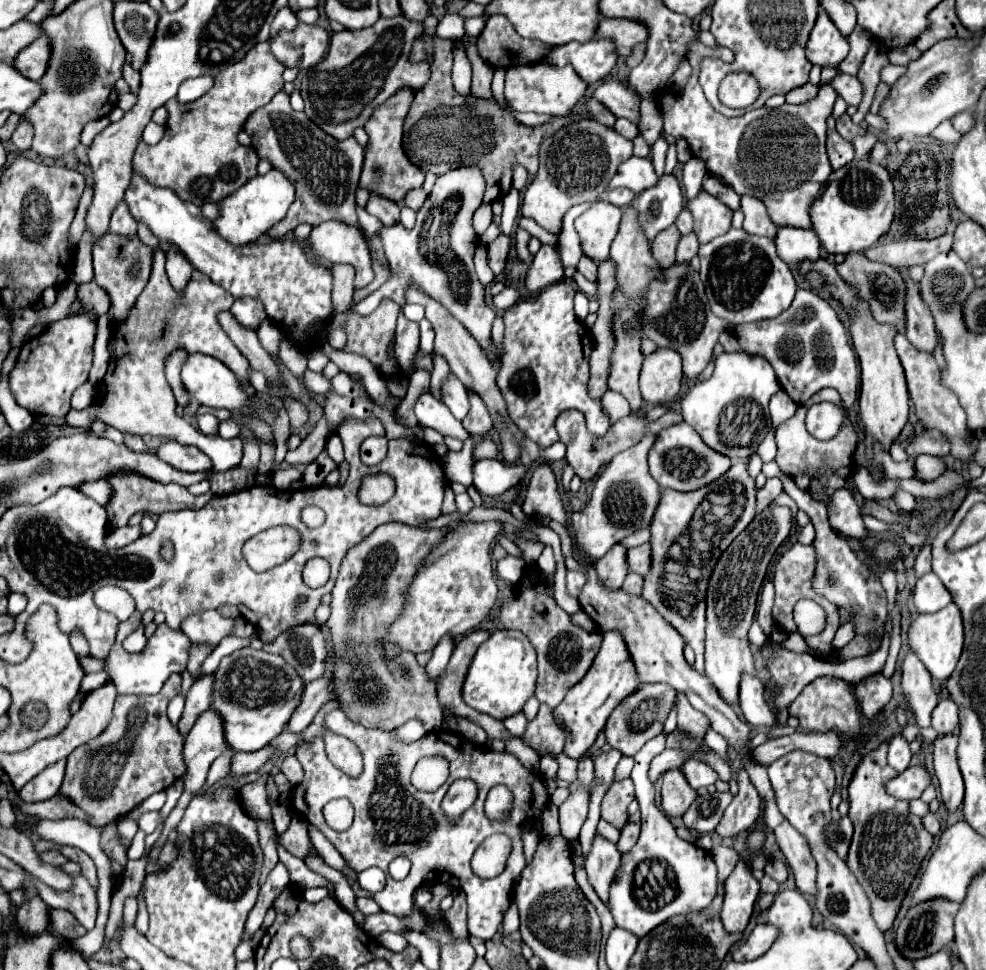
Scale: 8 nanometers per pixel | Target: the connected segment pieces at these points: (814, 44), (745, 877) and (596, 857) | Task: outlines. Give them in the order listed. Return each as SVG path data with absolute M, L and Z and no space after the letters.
M820 10L816 26L810 34L806 46L806 58L814 66L838 66L848 54L848 40L838 32L838 28L828 20L828 14Z
M740 858L732 874L726 878L722 924L728 932L742 932L748 926L758 892L760 892L760 884L752 876L750 864Z
M594 834L584 868L590 884L604 902L608 902L608 884L612 884L612 876L616 876L616 866L620 866L620 852L616 846L604 836Z

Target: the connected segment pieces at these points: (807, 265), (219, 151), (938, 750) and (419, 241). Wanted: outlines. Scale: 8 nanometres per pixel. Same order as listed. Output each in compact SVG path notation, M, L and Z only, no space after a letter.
M826 258L804 260L802 264L798 264L796 270L800 274L820 272L824 282L828 284L828 290L832 292L832 296L844 308L854 312L852 324L850 324L850 334L852 334L852 342L854 342L854 348L856 348L856 354L860 360L860 368L862 368L860 418L862 418L862 424L866 428L866 446L868 446L866 454L868 454L868 458L872 456L870 446L874 440L878 440L886 450L890 450L892 442L896 440L896 436L900 434L904 424L908 422L908 386L906 386L906 378L904 378L904 368L902 368L900 358L898 358L896 348L894 348L894 338L896 338L898 330L890 324L876 322L868 302L860 298L856 288L852 288L850 284L844 284L840 274L834 270L834 264L830 264Z
M270 42L256 44L242 60L214 78L212 90L194 102L168 100L168 124L164 138L156 146L140 142L134 156L136 172L148 176L152 184L172 188L182 200L222 200L256 176L258 154L238 142L238 132L248 116L268 104L284 86L284 64L270 52Z
M956 734L938 736L934 740L934 770L948 812L954 812L964 800L964 780L956 760L956 746L958 746Z
M460 166L454 170L448 170L442 174L430 196L426 198L424 206L416 214L416 226L412 230L406 230L402 224L396 224L392 228L380 226L380 222L370 216L364 208L358 206L358 222L368 234L378 234L384 246L384 254L390 262L390 268L394 272L392 280L372 292L366 300L352 306L352 312L360 316L368 316L384 298L396 300L396 304L404 306L404 290L410 282L416 282L428 292L428 296L440 300L454 318L462 322L462 326L478 340L482 350L488 354L490 364L496 364L496 352L492 346L492 322L496 318L496 312L484 302L486 288L480 284L476 272L474 272L474 250L476 250L476 232L472 228L472 214L482 204L484 196L484 176L476 166Z

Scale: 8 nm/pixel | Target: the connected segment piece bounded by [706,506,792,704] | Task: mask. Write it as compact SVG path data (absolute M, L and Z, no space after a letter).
M766 508L760 516L752 520L752 524L730 544L730 548L720 556L712 580L708 586L708 622L706 622L706 676L718 688L720 696L738 704L740 680L742 674L756 676L752 650L748 644L748 628L754 620L756 598L762 588L762 580L766 576L768 564L776 554L778 546L786 540L792 528L792 516L788 508Z

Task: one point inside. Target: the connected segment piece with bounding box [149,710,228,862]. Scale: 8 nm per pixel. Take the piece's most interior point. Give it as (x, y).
(204, 744)

